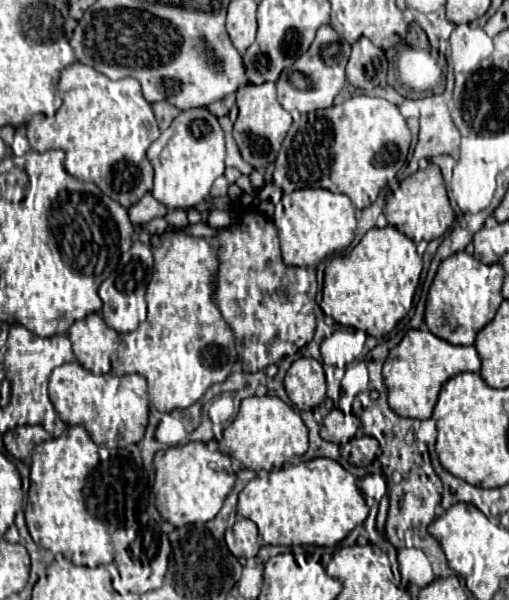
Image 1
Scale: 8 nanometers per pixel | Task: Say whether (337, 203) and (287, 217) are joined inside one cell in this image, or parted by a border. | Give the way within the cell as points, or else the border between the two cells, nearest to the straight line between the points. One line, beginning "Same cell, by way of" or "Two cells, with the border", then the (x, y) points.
Same cell, by way of (312, 226)

